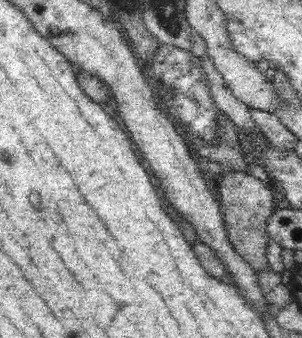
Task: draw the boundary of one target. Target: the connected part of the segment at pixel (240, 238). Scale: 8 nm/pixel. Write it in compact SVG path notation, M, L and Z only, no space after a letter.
M230 171L220 181L217 181L218 201L221 205L227 237L236 252L248 262L248 265L257 272L266 272L270 268L266 259L269 234L266 231L266 222L275 211L275 204L270 184L264 186L260 179L250 176L248 173Z

